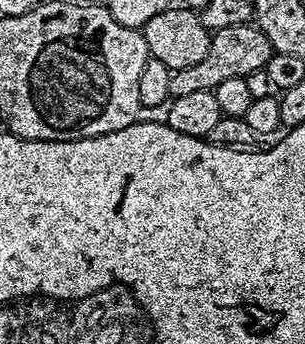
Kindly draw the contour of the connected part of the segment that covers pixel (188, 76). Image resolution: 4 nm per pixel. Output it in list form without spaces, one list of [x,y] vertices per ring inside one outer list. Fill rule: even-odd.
[[[255,23],[222,27],[222,31],[212,33],[210,51],[206,51],[205,57],[199,63],[194,63],[194,67],[182,67],[173,72],[170,79],[170,98],[178,95],[191,95],[194,91],[206,91],[207,89],[215,91],[218,83],[226,79],[248,78],[254,71],[264,69],[272,55],[270,39],[262,35],[262,31]]]

